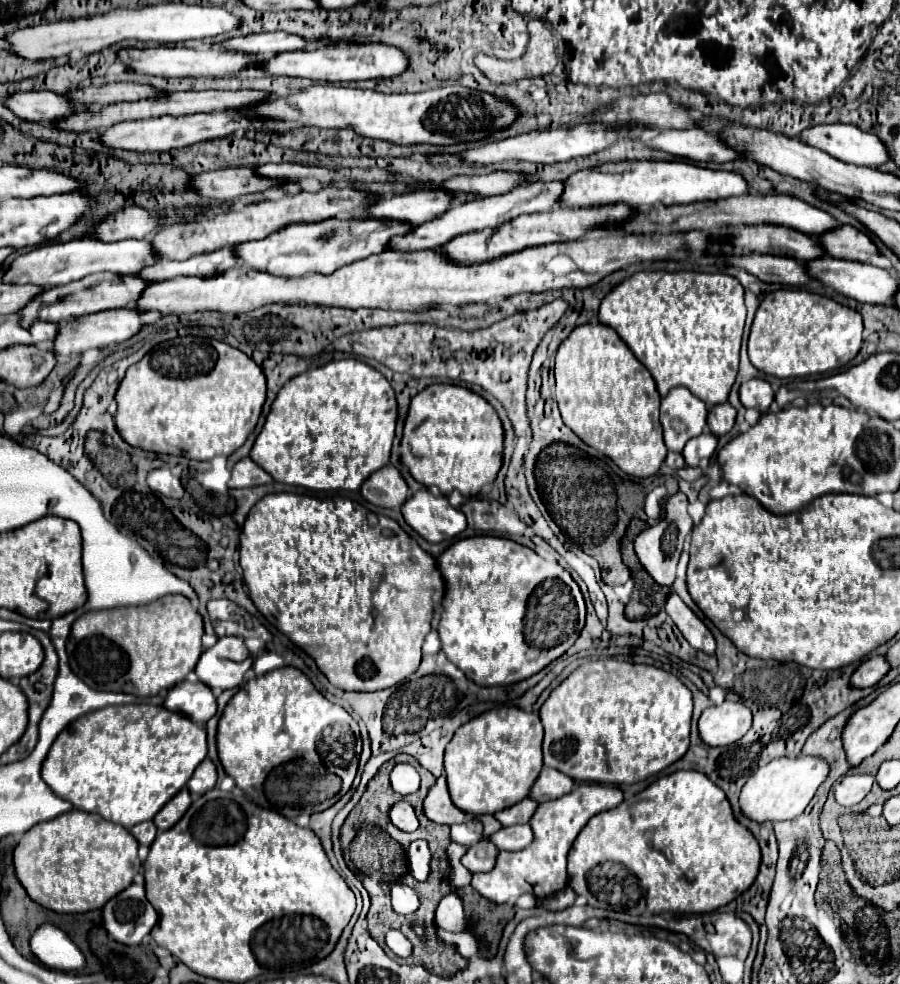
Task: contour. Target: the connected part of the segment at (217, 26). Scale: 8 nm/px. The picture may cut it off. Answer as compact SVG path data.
M159 4L159 6L147 6L139 10L111 10L107 14L97 14L89 18L75 18L75 20L61 20L53 24L41 24L33 28L21 28L5 36L5 40L11 44L11 52L25 58L25 60L47 60L47 58L59 58L59 56L69 56L73 50L81 50L83 54L95 54L111 44L117 44L121 40L153 40L159 44L175 44L175 42L185 42L193 38L211 38L225 34L233 28L239 26L239 18L229 14L227 10L219 6L187 6L187 4Z

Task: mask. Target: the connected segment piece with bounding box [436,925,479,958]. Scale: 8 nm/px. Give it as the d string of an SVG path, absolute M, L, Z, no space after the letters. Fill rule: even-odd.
M436 925L436 932L442 941L455 946L457 952L459 952L461 956L465 956L465 958L469 958L469 956L473 956L473 954L479 952L479 948L477 948L477 938L475 938L475 934L471 934L469 930L463 930L463 932L459 932L459 934L451 934L448 932L445 933L444 930Z

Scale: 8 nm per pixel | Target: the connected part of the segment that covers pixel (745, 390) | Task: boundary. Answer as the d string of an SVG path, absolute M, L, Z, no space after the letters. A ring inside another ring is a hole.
M753 378L753 380L743 382L739 396L741 396L741 404L745 408L759 408L761 414L765 414L773 402L771 386L767 380L761 380L761 378Z

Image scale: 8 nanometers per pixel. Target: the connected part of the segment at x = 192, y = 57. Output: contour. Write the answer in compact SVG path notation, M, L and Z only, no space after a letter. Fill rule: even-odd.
M157 46L147 50L137 48L123 48L117 52L119 62L123 62L131 72L137 74L149 74L149 76L161 76L161 78L175 78L175 76L219 76L225 72L237 72L251 66L251 60L245 58L241 52L223 50L217 46L211 46L209 50L193 50L185 46Z

